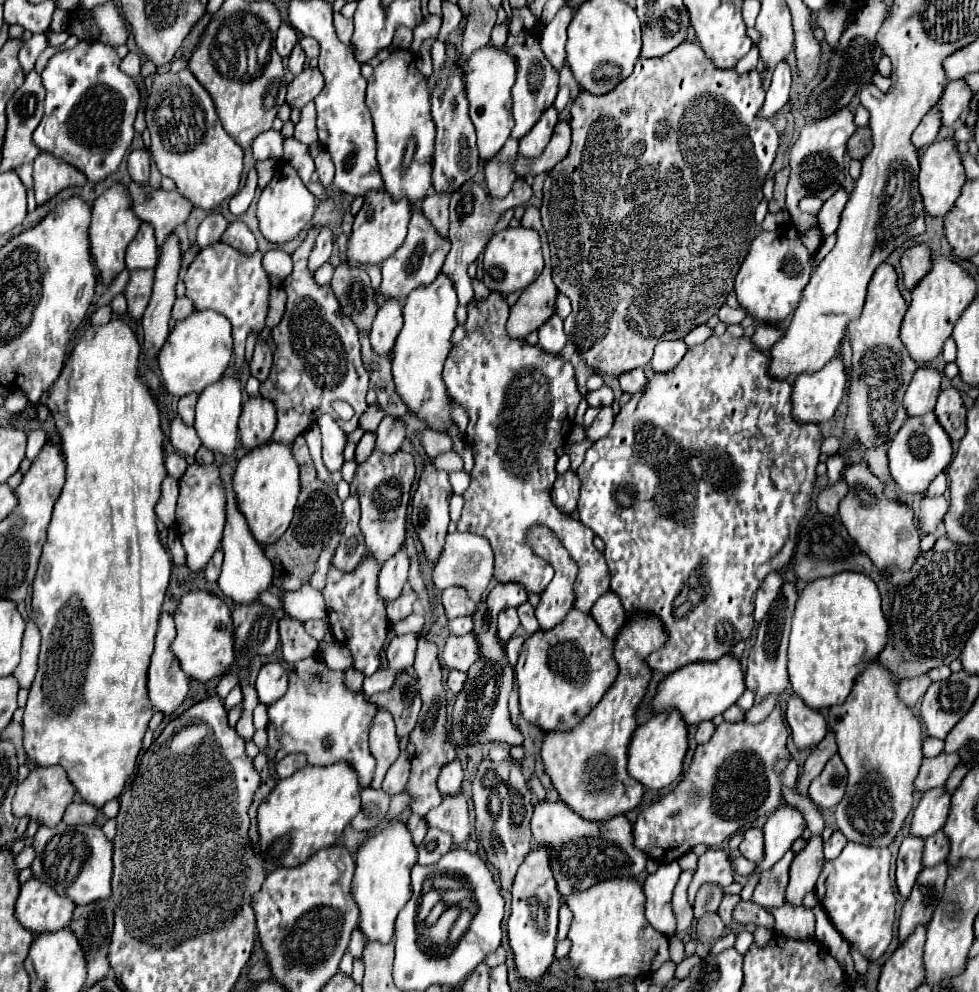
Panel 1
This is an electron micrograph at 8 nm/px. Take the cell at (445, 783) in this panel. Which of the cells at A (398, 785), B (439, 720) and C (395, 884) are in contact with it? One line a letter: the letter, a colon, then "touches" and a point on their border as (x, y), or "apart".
A: apart
B: touches (438, 775)
C: apart

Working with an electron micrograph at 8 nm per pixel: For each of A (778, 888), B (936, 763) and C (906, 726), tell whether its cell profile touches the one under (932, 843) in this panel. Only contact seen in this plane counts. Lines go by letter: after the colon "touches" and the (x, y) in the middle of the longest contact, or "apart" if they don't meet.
A: apart
B: apart
C: apart

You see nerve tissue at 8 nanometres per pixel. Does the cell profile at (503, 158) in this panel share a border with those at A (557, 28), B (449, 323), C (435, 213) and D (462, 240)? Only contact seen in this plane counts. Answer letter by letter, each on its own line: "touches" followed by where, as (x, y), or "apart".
A: apart
B: apart
C: apart
D: touches (499, 198)

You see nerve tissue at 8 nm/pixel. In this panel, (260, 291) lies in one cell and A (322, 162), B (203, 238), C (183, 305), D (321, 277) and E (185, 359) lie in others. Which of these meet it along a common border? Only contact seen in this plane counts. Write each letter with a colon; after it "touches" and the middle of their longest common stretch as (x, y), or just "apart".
A: apart
B: touches (210, 245)
C: touches (191, 301)
D: apart
E: touches (227, 321)

